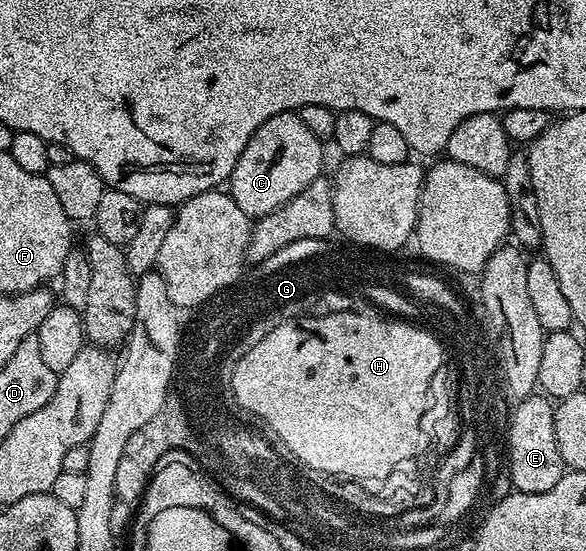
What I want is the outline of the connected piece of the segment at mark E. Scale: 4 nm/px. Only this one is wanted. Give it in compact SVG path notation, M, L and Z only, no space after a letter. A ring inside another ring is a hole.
M534 392L529 397L522 399L512 407L507 429L509 436L509 469L507 475L512 482L513 490L522 490L528 494L547 492L547 488L555 488L559 480L567 472L567 467L559 456L559 444L555 440L555 416L553 415L554 403L550 399Z

